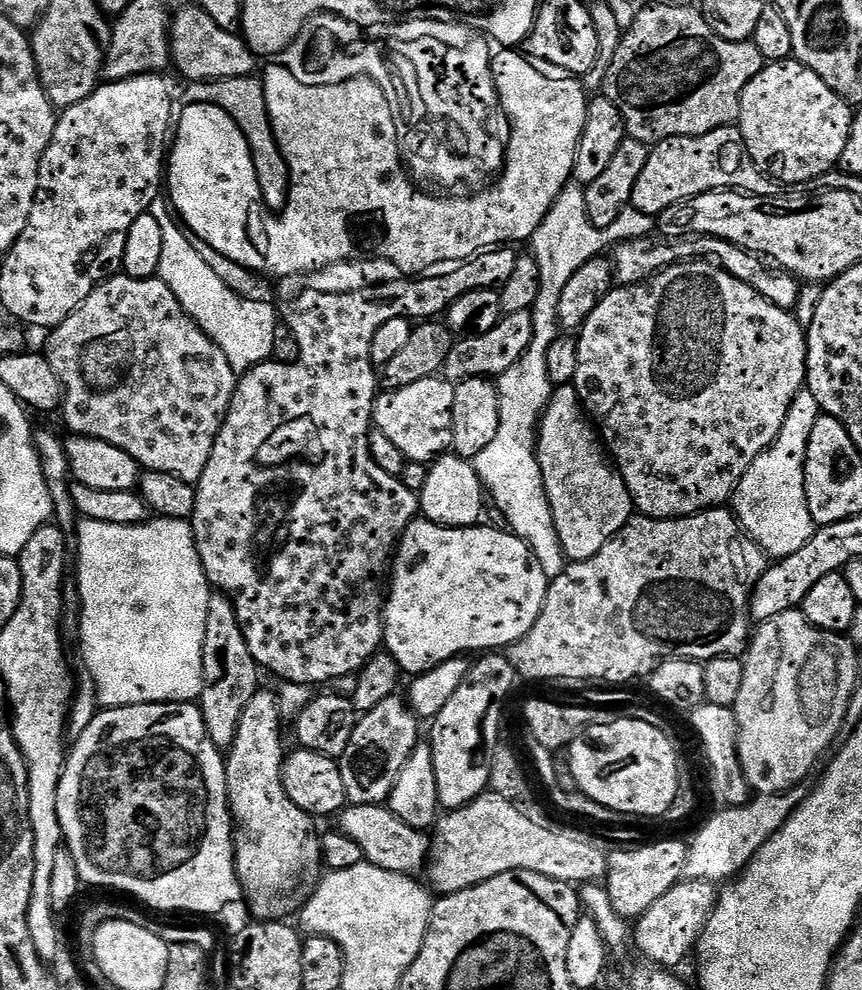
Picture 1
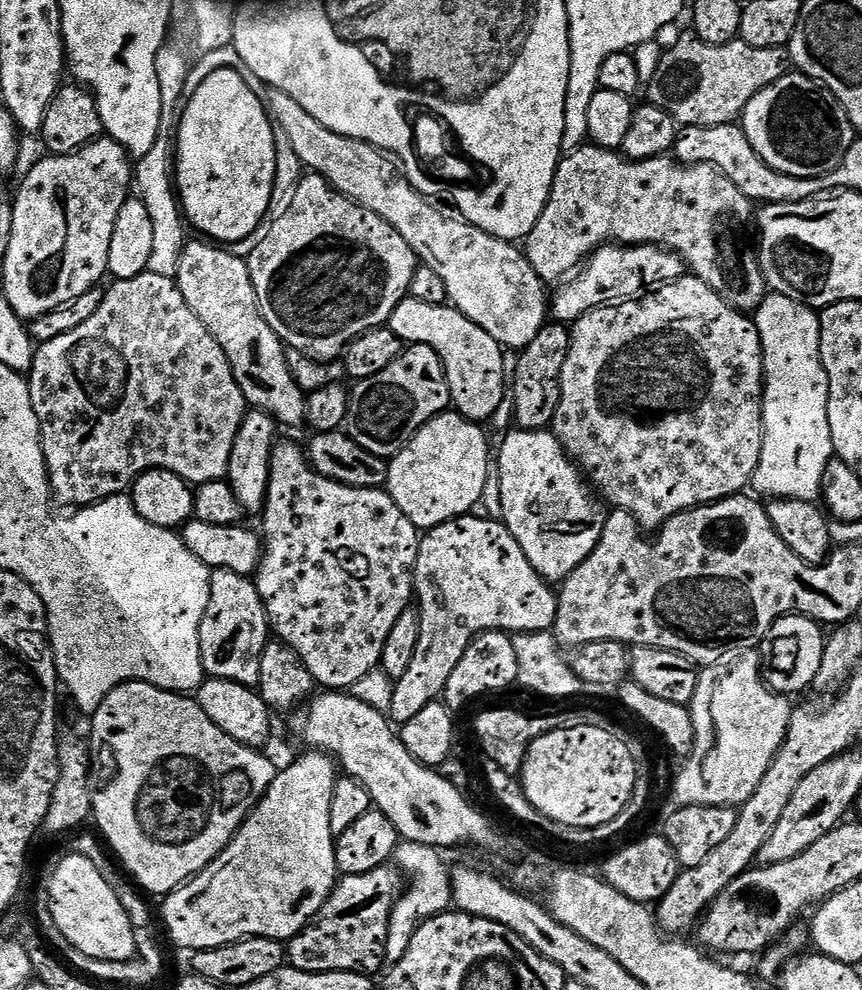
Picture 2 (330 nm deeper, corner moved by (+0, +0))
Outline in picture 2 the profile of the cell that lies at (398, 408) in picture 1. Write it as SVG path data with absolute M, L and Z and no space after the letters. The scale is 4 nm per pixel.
M413 344L407 350L401 351L397 360L386 370L374 374L365 380L355 381L350 388L350 403L348 406L348 420L358 446L366 446L370 454L378 454L391 458L405 448L410 441L436 416L449 411L452 402L452 391L448 385L448 373L444 371L444 363L438 358L434 350L425 344Z

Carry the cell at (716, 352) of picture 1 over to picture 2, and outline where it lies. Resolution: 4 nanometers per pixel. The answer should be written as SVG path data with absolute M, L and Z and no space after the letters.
M686 274L675 284L660 285L651 294L587 312L582 319L571 325L570 331L572 345L566 358L566 366L562 366L560 401L551 427L565 452L583 469L595 491L609 505L612 503L613 509L629 512L641 529L659 530L666 521L678 514L743 493L751 485L764 445L764 346L756 321L751 315L739 312L734 306L727 304L697 276Z

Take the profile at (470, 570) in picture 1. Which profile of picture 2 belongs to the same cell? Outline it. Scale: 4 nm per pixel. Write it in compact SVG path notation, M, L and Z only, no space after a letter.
M476 515L459 516L456 520L439 524L436 528L429 528L420 541L418 562L416 563L416 579L414 581L414 596L420 609L420 637L418 638L418 650L414 650L414 662L410 662L410 670L406 670L406 674L401 680L395 681L390 716L397 725L403 726L406 722L410 722L410 718L414 718L414 714L419 714L425 706L435 704L443 697L446 682L450 682L450 674L454 674L454 666L458 666L458 662L462 662L462 654L466 654L466 650L475 642L480 633L495 632L497 630L509 634L547 632L555 625L557 593L553 589L552 592L548 589L551 588L549 581L539 576L534 570L534 566L530 566L522 546L518 546L518 542L512 537L506 525L499 519Z

